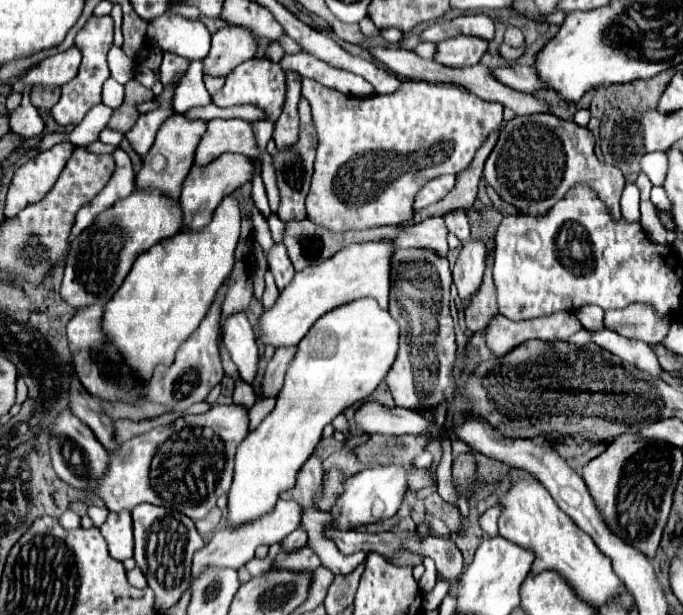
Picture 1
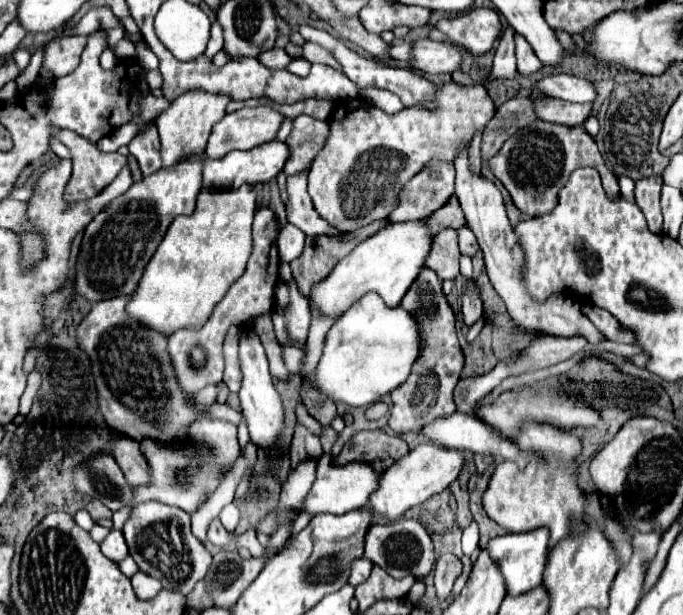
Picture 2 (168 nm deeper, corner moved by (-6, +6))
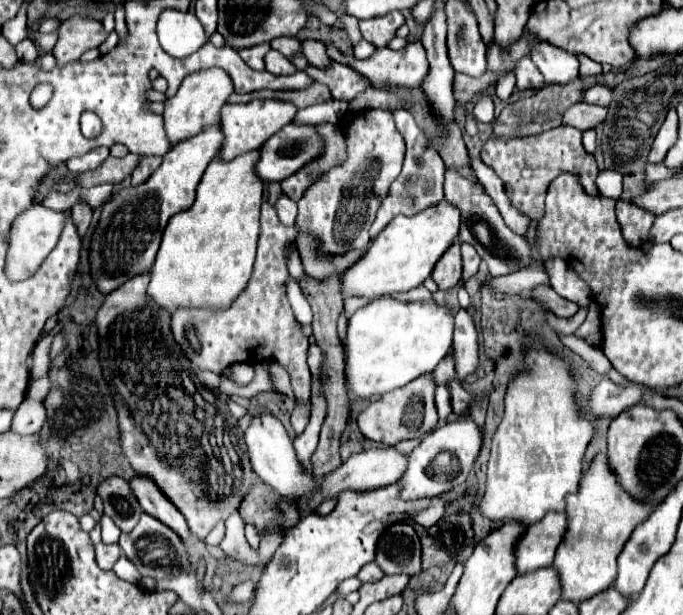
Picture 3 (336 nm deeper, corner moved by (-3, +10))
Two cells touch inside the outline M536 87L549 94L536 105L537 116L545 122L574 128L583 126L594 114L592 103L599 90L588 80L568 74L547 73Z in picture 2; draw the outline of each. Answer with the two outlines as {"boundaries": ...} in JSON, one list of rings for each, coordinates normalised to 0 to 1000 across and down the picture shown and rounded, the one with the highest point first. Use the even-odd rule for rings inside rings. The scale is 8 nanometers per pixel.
{"boundaries":[[[[821,119],[798,120],[785,141],[804,153],[804,158],[839,167],[868,167],[877,148],[861,130]]],[[[802,158],[786,167],[786,189],[798,198],[821,202],[823,207],[854,205],[868,187],[867,167],[839,167]]]]}

